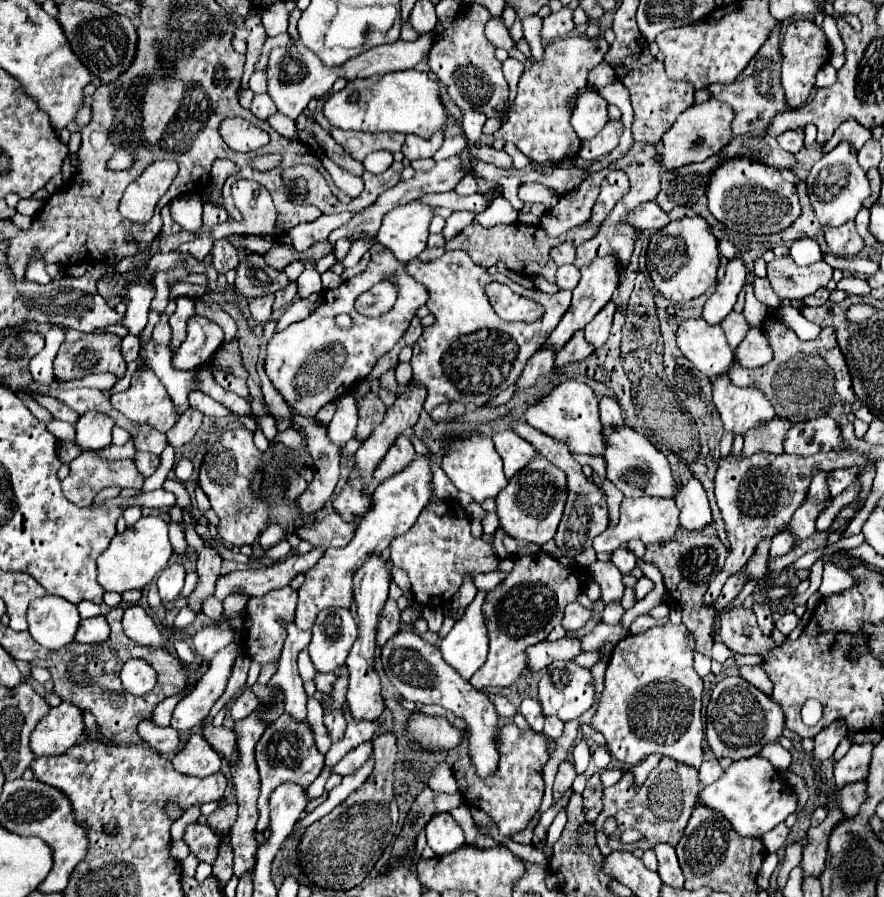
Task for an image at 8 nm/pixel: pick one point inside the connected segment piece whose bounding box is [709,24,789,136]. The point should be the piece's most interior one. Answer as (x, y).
(753, 110)

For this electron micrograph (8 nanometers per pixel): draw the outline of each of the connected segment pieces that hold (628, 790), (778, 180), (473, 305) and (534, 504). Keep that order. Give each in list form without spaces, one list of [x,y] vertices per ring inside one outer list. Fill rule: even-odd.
[[[661,758],[661,762],[651,770],[649,778],[643,782],[641,788],[635,788],[635,780],[633,774],[627,772],[615,786],[605,788],[603,794],[603,812],[599,814],[599,818],[595,820],[597,826],[597,846],[601,848],[603,854],[615,852],[615,850],[625,850],[623,844],[619,842],[619,836],[629,830],[635,828],[639,832],[645,834],[645,840],[635,842],[631,846],[635,848],[655,848],[657,844],[669,844],[669,846],[677,846],[687,820],[691,816],[693,806],[697,804],[697,794],[699,794],[699,778],[697,778],[697,770],[693,766],[683,766],[681,762],[675,762],[671,758]],[[613,816],[617,820],[617,830],[615,834],[611,834],[611,838],[605,834],[605,820]]]
[[[727,158],[707,184],[707,208],[729,230],[743,234],[775,234],[785,230],[801,214],[797,188],[773,166],[751,162],[751,158]]]
[[[451,250],[441,258],[421,262],[413,258],[407,262],[409,274],[423,282],[429,290],[427,308],[435,316],[435,322],[425,328],[421,338],[413,346],[411,366],[413,366],[413,384],[427,388],[425,408],[431,410],[441,402],[463,402],[483,406],[493,400],[501,390],[517,380],[527,360],[547,342],[549,334],[555,330],[563,314],[571,304],[571,290],[559,290],[557,294],[543,294],[527,290],[515,284],[505,274],[487,274],[485,268],[471,262],[467,252]],[[491,282],[507,284],[513,292],[539,302],[545,308],[543,318],[525,324],[525,322],[503,322],[491,308],[485,286]]]
[[[535,456],[515,478],[495,498],[499,526],[503,532],[515,540],[525,540],[533,544],[545,544],[555,536],[559,520],[563,516],[563,506],[567,500],[567,476],[563,470],[547,462],[543,456]]]

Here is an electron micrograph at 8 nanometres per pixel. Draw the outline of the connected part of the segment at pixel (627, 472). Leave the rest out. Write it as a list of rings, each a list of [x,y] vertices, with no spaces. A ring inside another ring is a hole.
[[[601,426],[603,438],[607,442],[607,450],[603,452],[605,464],[607,464],[607,480],[613,482],[623,496],[663,496],[663,498],[673,498],[677,494],[677,482],[673,480],[669,462],[663,452],[659,452],[643,434],[635,432],[629,426],[619,426],[619,428],[609,428]],[[633,470],[641,470],[645,478],[623,478],[631,476]]]

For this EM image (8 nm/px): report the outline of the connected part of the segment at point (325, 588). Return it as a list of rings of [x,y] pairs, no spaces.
[[[417,456],[415,462],[411,462],[411,468],[391,476],[383,484],[379,484],[373,492],[373,508],[369,514],[359,522],[351,542],[345,548],[331,548],[325,552],[325,556],[305,574],[305,582],[299,588],[299,602],[295,612],[295,624],[299,628],[311,630],[315,616],[323,608],[351,608],[353,604],[353,574],[355,570],[371,556],[381,554],[387,550],[393,538],[405,534],[413,524],[415,518],[421,514],[425,504],[431,498],[431,470],[429,460],[425,456]]]

